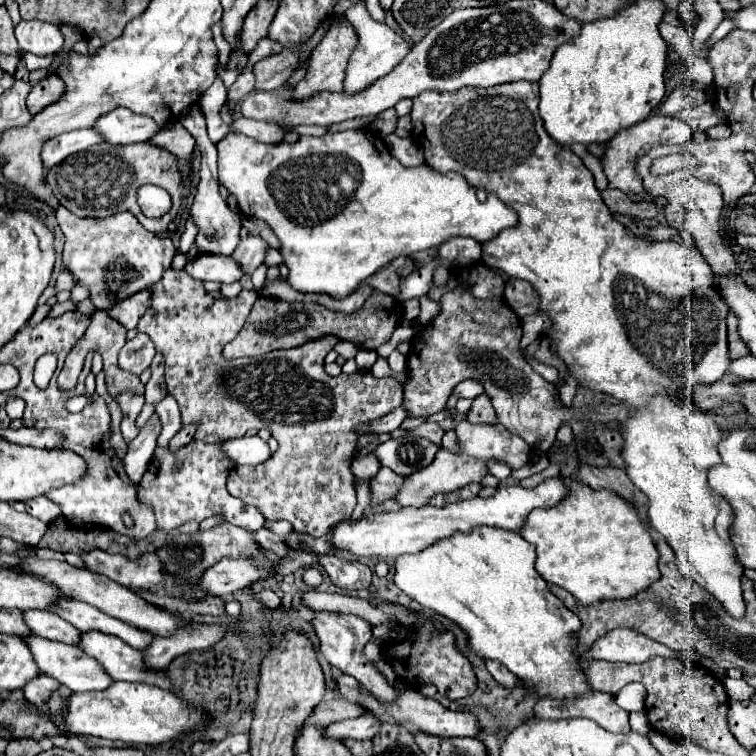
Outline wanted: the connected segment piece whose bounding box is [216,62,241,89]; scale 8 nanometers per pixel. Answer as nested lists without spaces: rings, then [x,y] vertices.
[[[218,62],[216,65],[216,73],[222,79],[226,89],[229,89],[229,87],[236,81],[241,71],[238,70],[237,73],[234,70],[230,70],[230,69],[225,70],[222,67],[222,65]]]

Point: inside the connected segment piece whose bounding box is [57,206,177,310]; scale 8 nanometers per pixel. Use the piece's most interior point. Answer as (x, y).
(91, 245)

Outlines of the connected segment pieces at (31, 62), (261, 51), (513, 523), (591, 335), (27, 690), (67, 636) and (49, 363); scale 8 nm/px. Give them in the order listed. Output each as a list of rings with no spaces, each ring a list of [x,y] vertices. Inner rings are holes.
[[[21,52],[19,60],[21,60],[21,64],[27,66],[27,70],[39,70],[39,68],[49,68],[51,62],[53,62],[53,56],[45,56],[45,58],[41,58],[41,56],[35,56],[35,54]]]
[[[265,36],[265,38],[259,40],[257,48],[249,54],[249,62],[247,62],[247,66],[255,66],[255,62],[259,62],[261,58],[271,56],[271,54],[279,54],[281,50],[283,50],[283,46],[279,46],[279,42],[275,42],[275,40],[271,40],[269,36]]]
[[[549,478],[541,482],[533,490],[525,490],[523,486],[503,486],[497,488],[495,496],[491,498],[471,498],[465,502],[455,502],[445,508],[435,506],[421,506],[421,508],[401,508],[397,512],[371,512],[363,514],[359,520],[343,520],[337,522],[329,532],[327,538],[333,546],[333,552],[349,552],[357,558],[381,558],[393,560],[399,554],[413,554],[423,550],[425,546],[437,542],[439,538],[447,538],[453,532],[467,532],[473,526],[487,524],[503,530],[519,530],[533,508],[547,508],[557,504],[567,494],[565,484],[559,478]]]
[[[513,82],[513,84],[499,84],[493,88],[461,88],[457,92],[423,92],[417,98],[413,98],[413,108],[411,108],[411,120],[413,120],[413,140],[423,148],[425,152],[425,162],[439,170],[439,172],[459,172],[461,176],[465,176],[465,180],[477,188],[479,200],[487,198],[487,194],[495,194],[499,196],[511,210],[517,212],[517,226],[511,226],[507,230],[501,230],[493,240],[483,242],[483,262],[487,266],[493,266],[495,270],[501,270],[503,274],[509,274],[513,278],[521,278],[527,280],[535,286],[535,290],[541,296],[541,310],[549,312],[551,320],[553,320],[553,328],[547,332],[553,346],[557,348],[557,354],[561,356],[561,360],[569,366],[571,374],[579,380],[579,384],[599,390],[599,392],[607,392],[613,398],[637,408],[637,412],[627,420],[625,424],[625,442],[623,442],[623,458],[627,462],[627,476],[631,478],[631,482],[647,496],[649,500],[649,522],[651,526],[665,536],[667,544],[673,548],[673,552],[677,554],[679,560],[679,568],[683,572],[683,576],[691,578],[693,582],[697,582],[701,588],[705,588],[707,592],[711,592],[721,606],[727,610],[727,614],[731,618],[743,618],[745,614],[745,602],[743,602],[743,592],[741,592],[741,576],[743,576],[743,566],[737,558],[735,546],[731,542],[731,522],[733,522],[733,510],[729,506],[729,502],[725,498],[721,498],[719,494],[715,494],[715,490],[711,490],[711,486],[707,484],[707,470],[715,464],[721,462],[721,456],[717,452],[717,444],[721,440],[721,430],[715,424],[713,418],[709,418],[705,412],[697,410],[691,404],[681,406],[679,402],[675,402],[675,398],[671,398],[671,392],[679,392],[685,390],[693,384],[711,384],[715,380],[719,380],[723,376],[723,372],[727,372],[731,358],[729,358],[729,346],[727,346],[727,304],[719,298],[719,294],[715,292],[713,286],[713,278],[711,278],[711,266],[707,264],[707,260],[703,258],[703,254],[683,242],[683,240],[671,240],[671,242],[651,242],[649,238],[639,238],[637,234],[633,234],[627,226],[623,226],[621,222],[617,222],[607,204],[601,198],[601,192],[595,188],[595,178],[589,172],[589,168],[581,162],[579,166],[579,156],[571,152],[571,148],[563,148],[559,144],[555,144],[551,140],[551,136],[545,132],[543,128],[543,120],[539,116],[539,84],[529,84],[529,82]]]
[[[39,674],[39,678],[31,680],[27,686],[23,686],[23,694],[31,704],[41,706],[43,702],[47,702],[47,698],[51,696],[51,692],[59,686],[59,682],[55,682],[55,678]]]
[[[23,610],[23,620],[27,626],[31,626],[31,632],[55,642],[63,644],[77,644],[81,632],[59,618],[57,614],[51,614],[51,610]]]
[[[53,354],[41,356],[37,360],[37,364],[35,364],[35,384],[39,388],[45,388],[49,384],[49,380],[51,380],[55,368],[57,368],[57,358]]]

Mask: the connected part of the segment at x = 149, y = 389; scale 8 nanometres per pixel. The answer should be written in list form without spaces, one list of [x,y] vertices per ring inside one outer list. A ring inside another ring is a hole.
[[[157,352],[153,362],[151,362],[151,378],[145,384],[145,404],[157,406],[167,396],[163,370],[165,370],[165,358],[163,358],[163,354]]]

